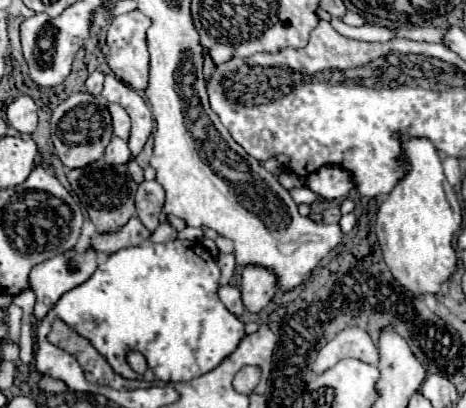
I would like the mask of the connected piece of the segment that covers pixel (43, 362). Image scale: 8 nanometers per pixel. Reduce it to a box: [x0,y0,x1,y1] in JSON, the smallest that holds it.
[37,239,245,391]

